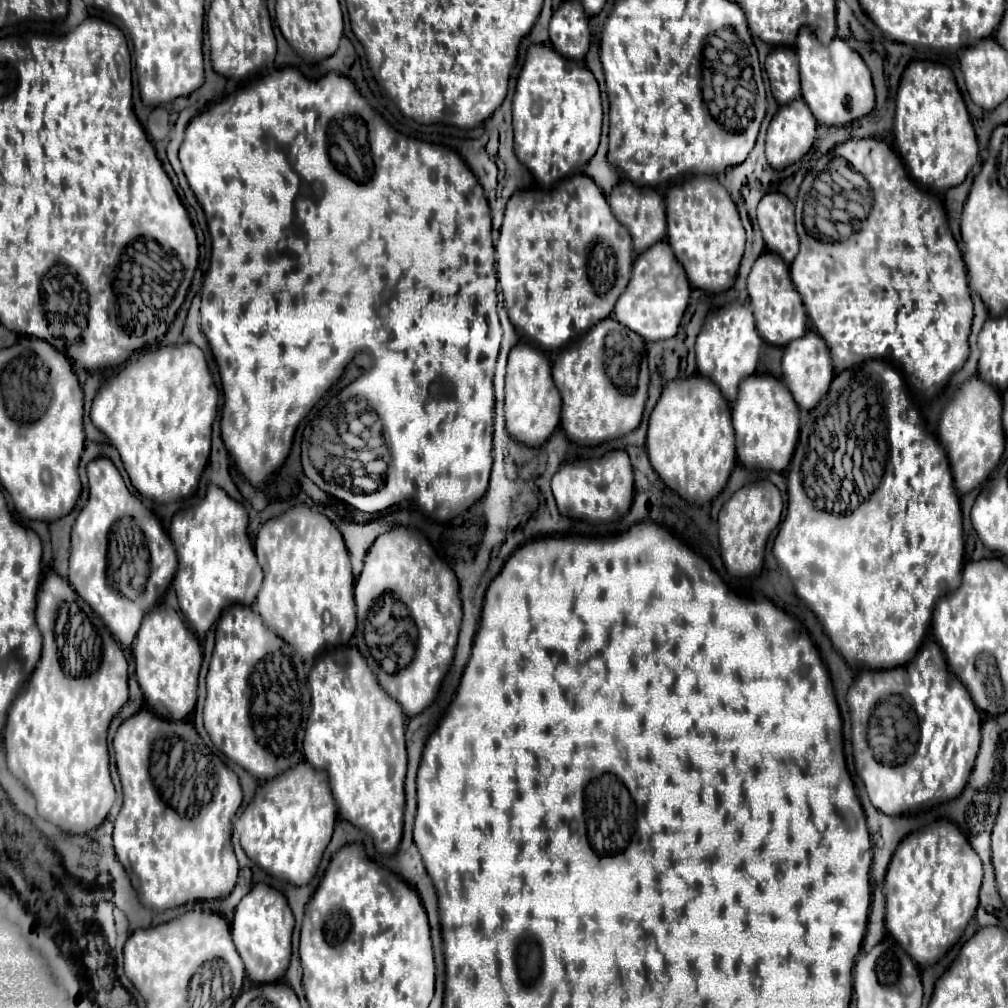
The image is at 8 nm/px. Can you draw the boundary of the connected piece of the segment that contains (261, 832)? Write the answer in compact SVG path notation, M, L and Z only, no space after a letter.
M300 762L284 776L268 780L258 786L252 802L244 808L234 824L234 832L240 836L240 844L248 858L256 862L264 872L290 884L308 884L322 860L322 854L332 838L336 822L336 802L328 792L328 776L316 772L306 762Z

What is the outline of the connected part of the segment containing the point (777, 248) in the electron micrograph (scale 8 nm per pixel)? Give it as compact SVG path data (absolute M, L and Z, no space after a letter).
M768 192L758 204L758 226L766 248L792 262L798 252L798 234L794 228L794 204L782 192Z

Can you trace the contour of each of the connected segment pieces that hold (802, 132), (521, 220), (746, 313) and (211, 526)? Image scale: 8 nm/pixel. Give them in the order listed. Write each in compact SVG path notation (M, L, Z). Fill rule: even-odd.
M802 98L780 106L766 132L766 158L772 168L782 170L804 156L816 136L816 118Z
M586 174L568 176L568 180L560 180L560 184L556 184L552 190L524 190L524 192L516 192L516 196L512 196L512 200L508 200L508 204L506 204L504 222L502 222L502 228L500 228L500 238L496 242L496 270L498 270L498 282L502 286L502 294L504 294L504 306L508 310L508 316L510 316L512 324L516 328L520 328L526 336L530 336L530 340L540 344L544 350L558 350L564 344L574 342L584 332L588 332L598 320L610 316L618 296L624 292L624 288L626 288L626 284L630 280L632 260L634 260L634 252L632 252L632 238L628 236L628 228L624 228L612 216L612 210L608 208L604 192Z
M730 304L714 312L708 312L704 326L696 338L698 374L708 376L716 386L720 386L722 396L732 402L736 398L740 380L754 374L760 346L762 346L762 338L756 332L750 304Z
M216 484L208 486L206 498L198 506L178 510L172 518L170 538L176 546L180 562L174 576L174 590L180 602L180 610L200 638L204 638L204 634L212 628L226 606L250 606L260 590L262 568L256 560L246 528L246 508L232 500Z

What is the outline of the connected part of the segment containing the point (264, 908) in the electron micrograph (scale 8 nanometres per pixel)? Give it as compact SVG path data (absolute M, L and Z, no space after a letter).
M256 884L240 900L232 920L232 940L236 944L238 954L244 960L248 976L254 982L278 982L284 976L292 954L292 928L292 910L280 892L264 884Z

